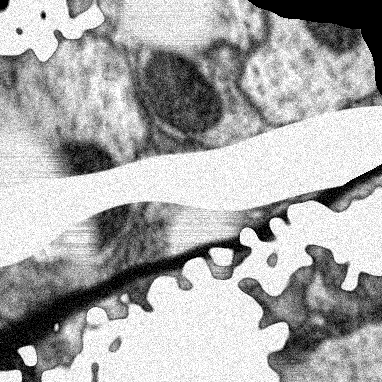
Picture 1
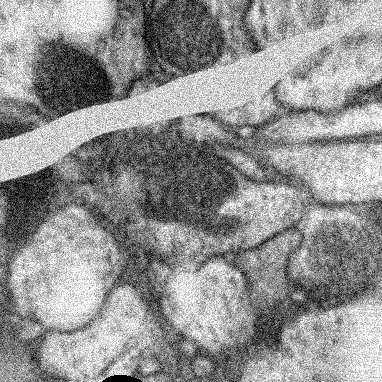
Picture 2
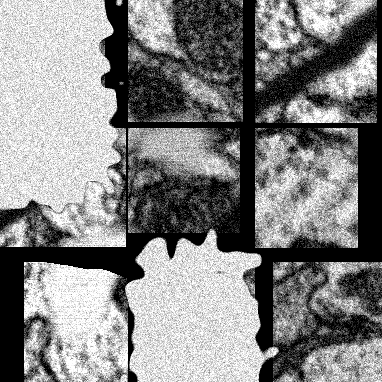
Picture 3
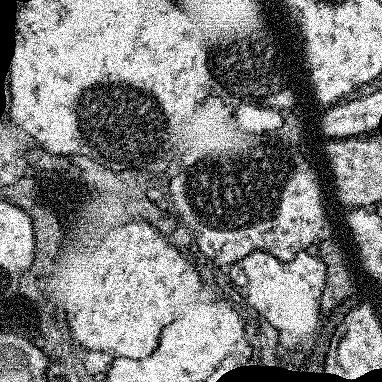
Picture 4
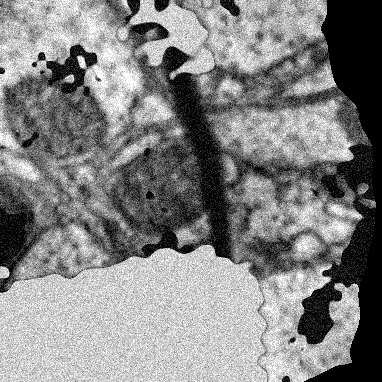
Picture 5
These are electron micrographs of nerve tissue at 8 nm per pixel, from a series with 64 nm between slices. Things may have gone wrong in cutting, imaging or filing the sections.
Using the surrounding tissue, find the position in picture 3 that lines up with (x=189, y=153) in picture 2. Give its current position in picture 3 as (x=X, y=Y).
(x=199, y=191)

